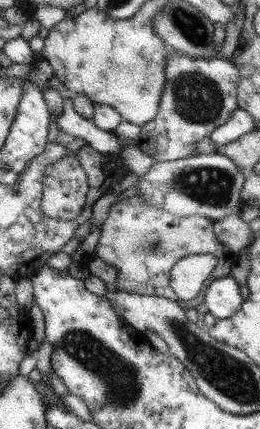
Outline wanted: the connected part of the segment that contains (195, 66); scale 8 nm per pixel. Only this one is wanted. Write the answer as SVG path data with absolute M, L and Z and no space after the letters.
M171 52L164 60L164 90L160 97L158 110L152 121L140 126L136 141L143 155L156 161L174 161L195 155L195 144L209 137L210 133L227 122L230 114L237 109L236 84L240 80L238 69L229 59L188 58L183 53Z

